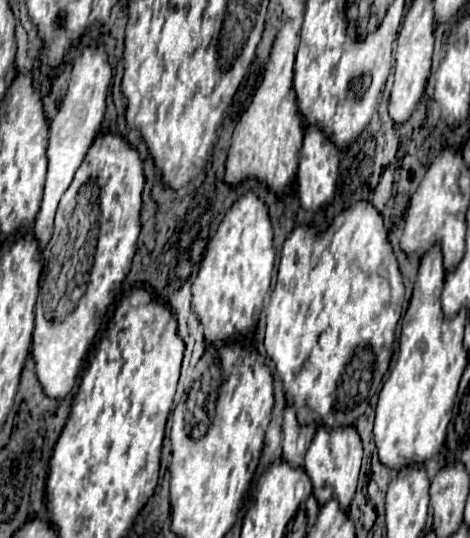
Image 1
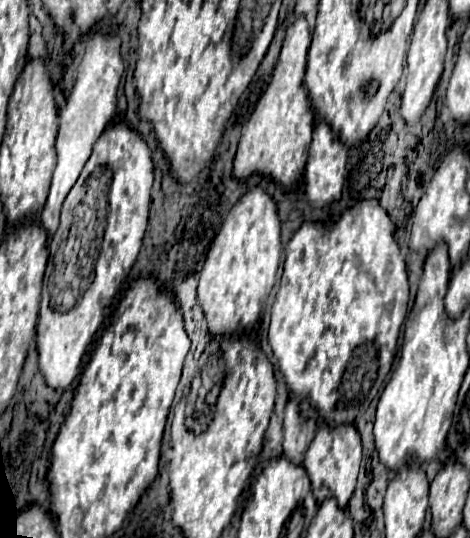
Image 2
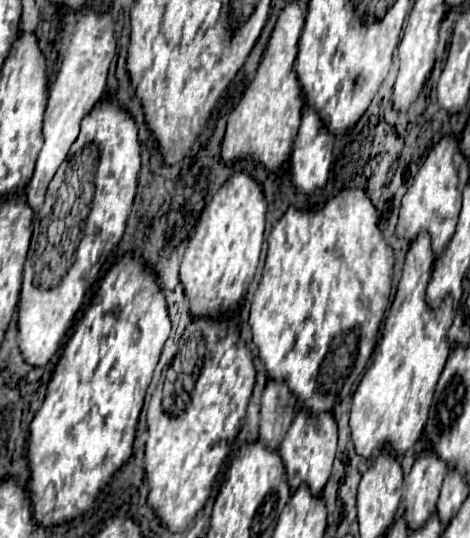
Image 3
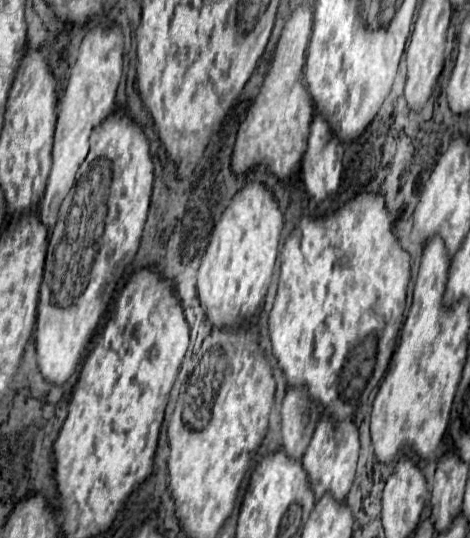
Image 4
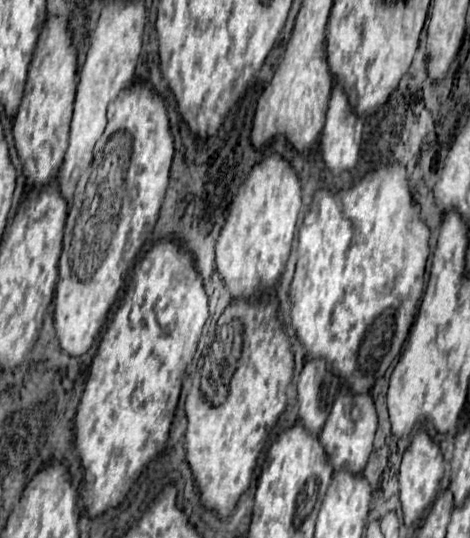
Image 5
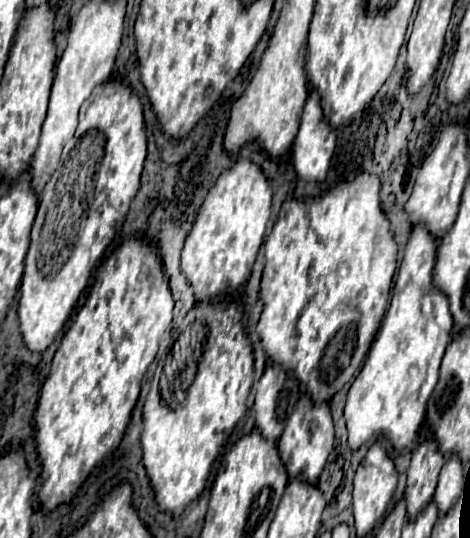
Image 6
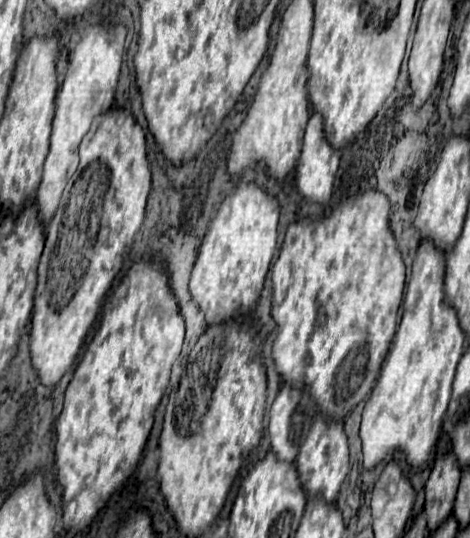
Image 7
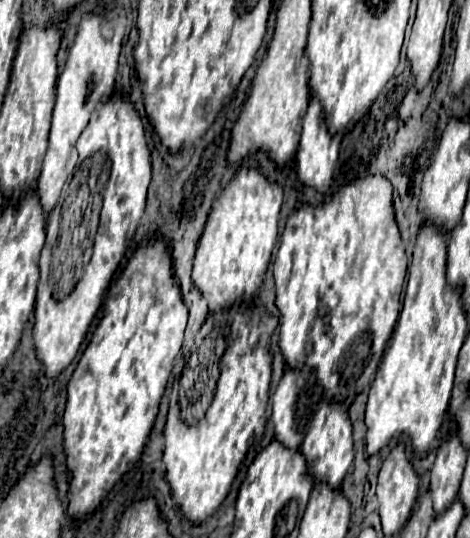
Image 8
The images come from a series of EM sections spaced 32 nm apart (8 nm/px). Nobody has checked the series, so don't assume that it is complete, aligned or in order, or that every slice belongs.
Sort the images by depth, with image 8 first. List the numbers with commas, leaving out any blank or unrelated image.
8, 7, 6, 5, 4, 3, 2, 1

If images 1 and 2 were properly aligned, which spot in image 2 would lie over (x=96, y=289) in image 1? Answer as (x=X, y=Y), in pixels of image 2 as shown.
(x=102, y=282)

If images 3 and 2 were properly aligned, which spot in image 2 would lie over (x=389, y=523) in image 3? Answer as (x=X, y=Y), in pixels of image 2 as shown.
(x=415, y=530)

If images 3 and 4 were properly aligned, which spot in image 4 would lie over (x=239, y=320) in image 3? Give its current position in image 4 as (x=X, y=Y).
(x=258, y=333)

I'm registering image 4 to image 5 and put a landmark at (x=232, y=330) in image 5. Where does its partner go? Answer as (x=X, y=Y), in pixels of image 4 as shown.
(x=213, y=354)

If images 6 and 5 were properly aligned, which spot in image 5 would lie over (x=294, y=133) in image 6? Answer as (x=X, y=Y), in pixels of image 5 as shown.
(x=319, y=122)

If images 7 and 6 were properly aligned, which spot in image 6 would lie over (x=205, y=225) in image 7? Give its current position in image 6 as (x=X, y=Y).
(x=198, y=196)

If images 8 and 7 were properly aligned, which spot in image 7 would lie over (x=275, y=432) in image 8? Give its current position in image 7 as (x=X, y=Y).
(x=269, y=443)

